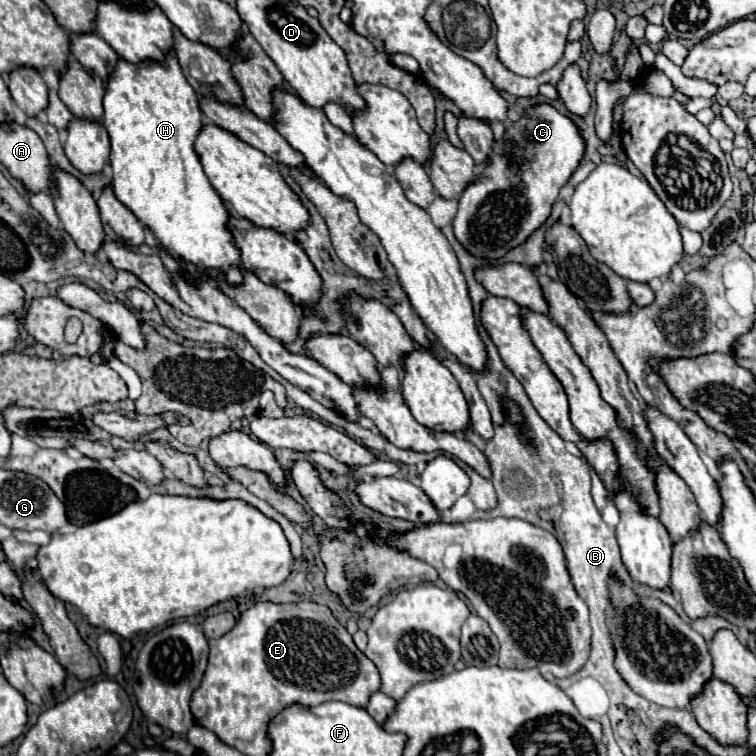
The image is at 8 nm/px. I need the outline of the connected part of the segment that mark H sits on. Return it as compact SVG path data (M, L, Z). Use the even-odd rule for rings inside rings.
M165 53L163 61L143 61L143 63L137 63L137 65L133 65L133 63L129 63L129 61L125 61L123 57L119 57L117 63L115 63L115 67L113 67L113 71L111 71L111 75L107 75L107 79L105 79L103 109L105 109L105 111L103 111L103 125L105 125L105 129L109 131L109 139L111 139L111 157L109 157L109 159L111 159L111 167L113 167L113 181L111 181L111 185L113 185L113 189L115 189L117 199L119 199L123 205L127 205L127 207L135 213L135 217L137 217L147 229L153 231L153 235L157 237L157 241L159 241L175 259L179 259L181 263L191 263L193 269L195 269L195 277L205 279L205 277L203 277L203 271L205 271L207 267L217 267L217 269L223 271L227 283L231 283L231 285L241 283L241 271L239 271L239 269L241 269L243 263L241 263L241 257L239 257L239 249L235 247L233 237L231 237L231 233L229 233L229 229L227 229L227 225L225 225L227 219L229 219L229 211L225 209L221 197L219 197L217 191L211 187L209 179L205 177L203 167L201 167L201 161L199 161L199 157L197 157L197 153L195 153L195 149L193 149L195 137L199 135L201 125L203 125L203 123L201 123L201 109L199 109L199 101L197 101L197 95L195 95L193 87L187 83L187 79L185 79L185 75L183 75L183 71L181 71L181 67L179 67L177 57L171 55L171 53Z

